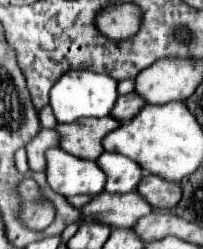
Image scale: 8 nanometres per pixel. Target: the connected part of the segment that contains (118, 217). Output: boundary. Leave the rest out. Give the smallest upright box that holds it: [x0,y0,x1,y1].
[82,191,154,227]

